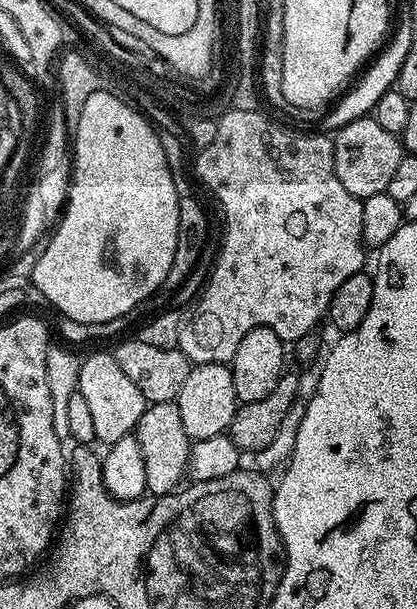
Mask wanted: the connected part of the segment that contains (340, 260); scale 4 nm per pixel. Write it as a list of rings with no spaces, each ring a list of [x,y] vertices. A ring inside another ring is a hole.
[[[227,109],[220,118],[217,120],[216,126],[210,136],[210,144],[207,147],[201,148],[197,153],[198,155],[198,175],[202,178],[202,183],[211,191],[212,194],[218,198],[218,203],[222,206],[222,215],[226,218],[226,236],[222,239],[222,252],[218,255],[218,260],[214,263],[214,268],[210,271],[210,280],[206,283],[206,288],[202,291],[202,296],[198,299],[198,304],[194,307],[194,312],[188,315],[188,318],[183,322],[182,328],[180,329],[180,341],[178,342],[178,350],[184,352],[190,359],[191,364],[197,365],[199,363],[224,363],[231,364],[236,357],[236,349],[240,349],[240,341],[244,341],[244,337],[252,329],[257,327],[267,327],[272,329],[272,333],[276,333],[276,337],[280,337],[287,344],[294,345],[301,340],[305,340],[310,335],[309,331],[317,325],[318,322],[323,322],[324,316],[329,312],[330,302],[332,297],[336,293],[336,289],[340,289],[340,285],[344,285],[344,281],[348,281],[348,277],[359,274],[363,270],[362,267],[366,263],[366,254],[368,254],[367,248],[362,242],[362,200],[356,198],[352,193],[348,193],[348,189],[344,189],[344,185],[340,185],[340,177],[336,177],[336,169],[334,168],[334,140],[329,134],[319,133],[320,135],[301,135],[298,131],[285,131],[278,123],[273,123],[270,119],[265,119],[261,115],[261,110],[255,109],[253,111],[239,111],[235,109]]]

